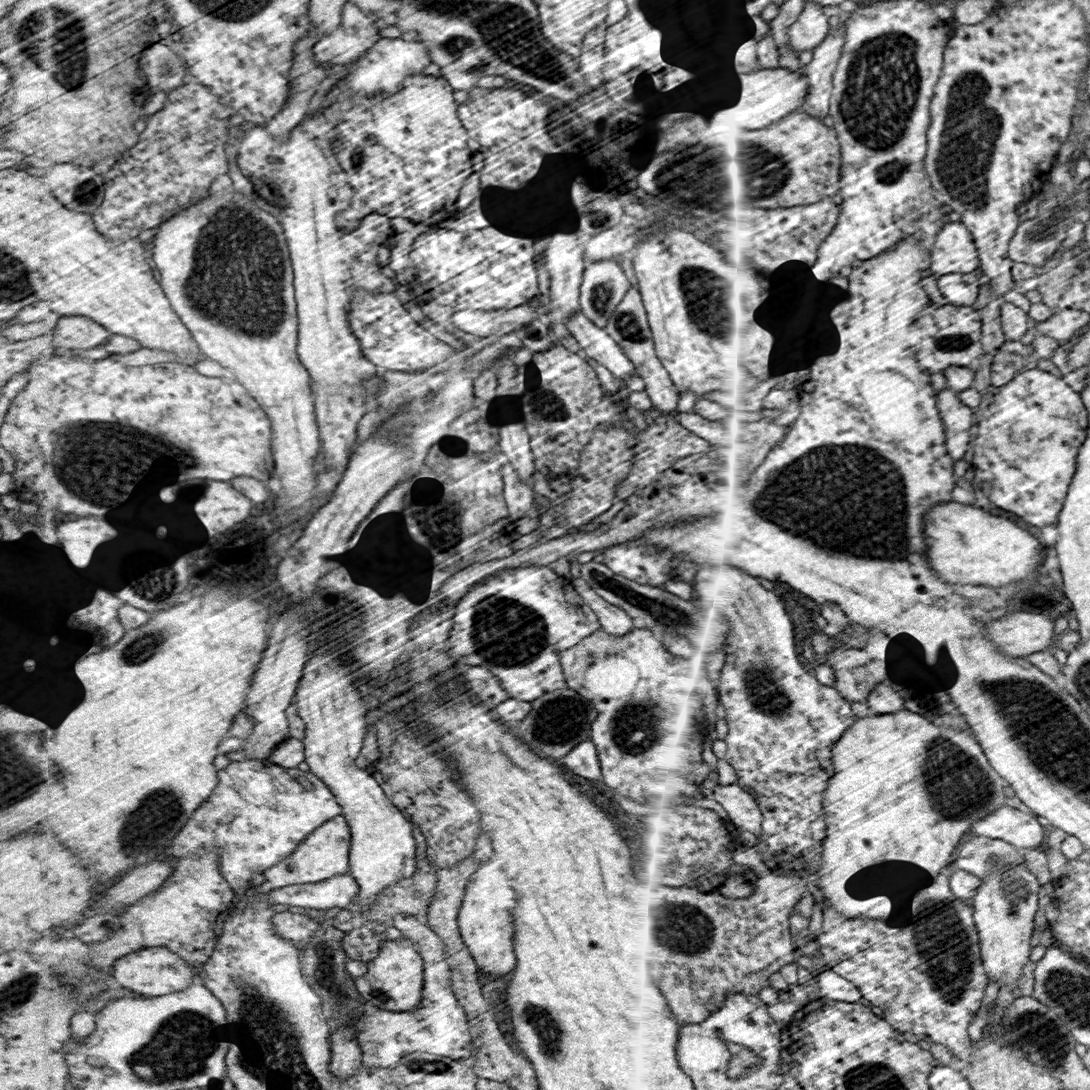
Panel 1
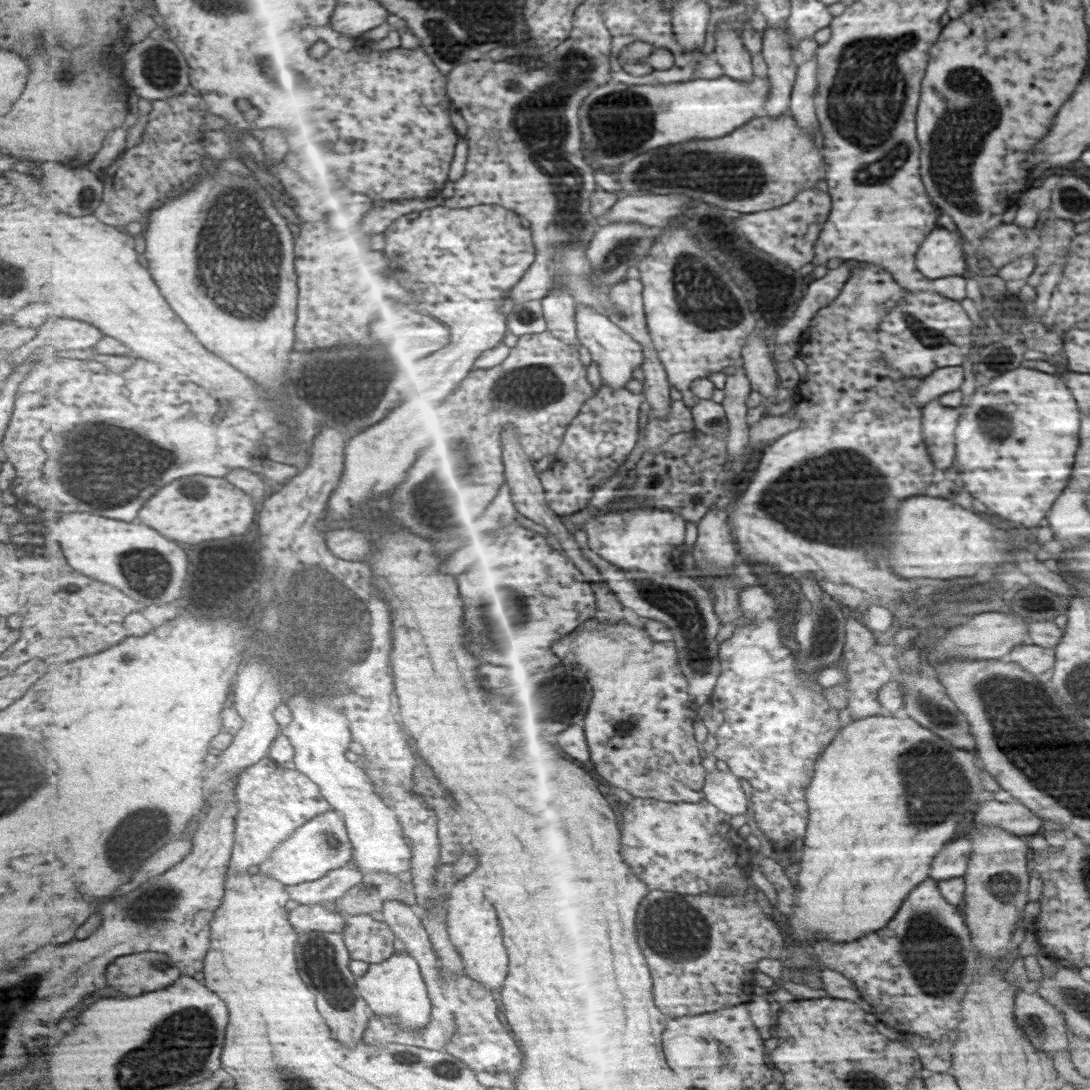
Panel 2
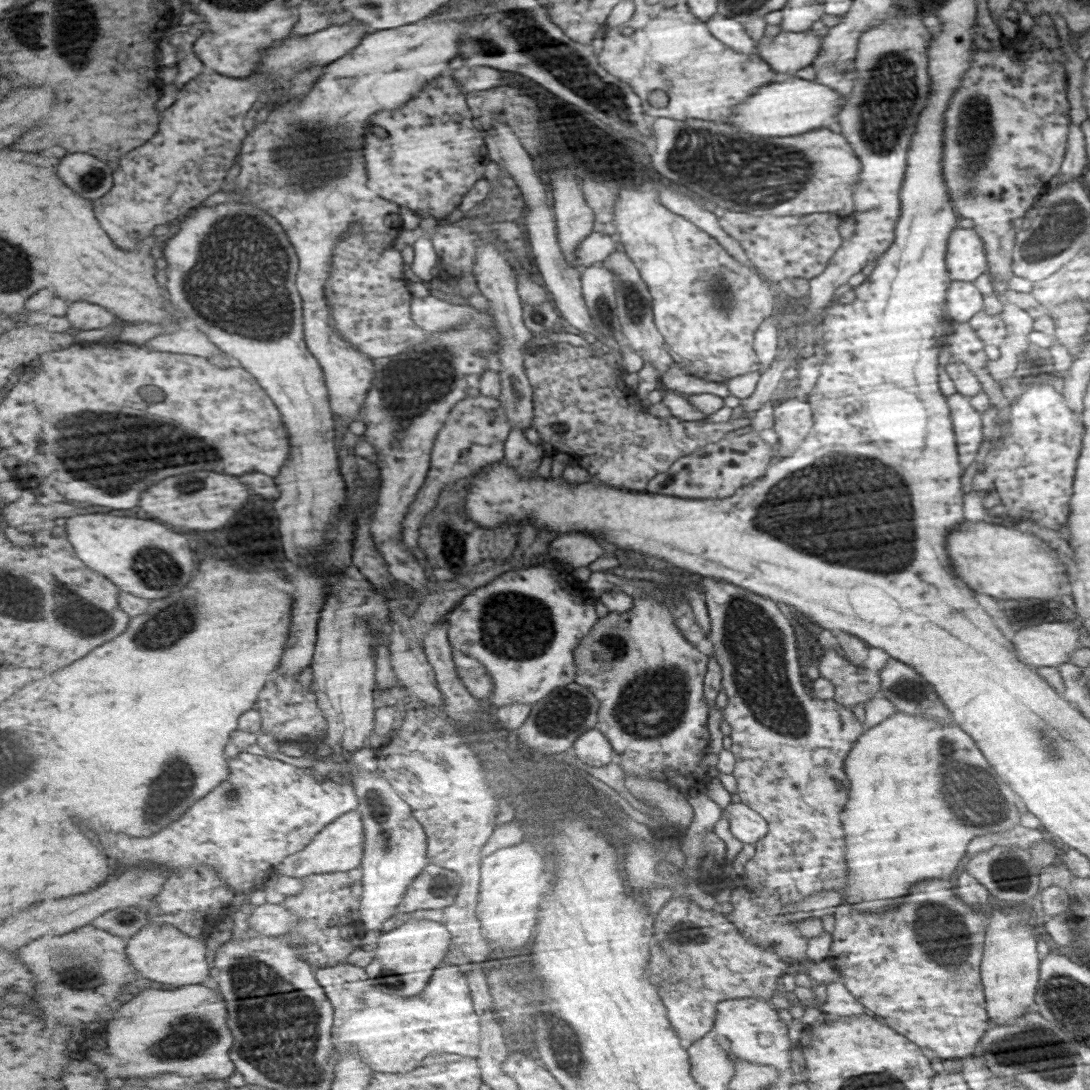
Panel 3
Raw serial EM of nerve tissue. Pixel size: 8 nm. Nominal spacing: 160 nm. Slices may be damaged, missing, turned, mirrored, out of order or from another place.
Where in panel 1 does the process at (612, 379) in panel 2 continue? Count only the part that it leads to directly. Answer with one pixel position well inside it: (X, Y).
(597, 344)

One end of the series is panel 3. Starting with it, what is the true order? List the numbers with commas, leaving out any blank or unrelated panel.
3, 1, 2

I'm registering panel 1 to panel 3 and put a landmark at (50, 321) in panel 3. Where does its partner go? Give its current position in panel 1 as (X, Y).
(49, 331)

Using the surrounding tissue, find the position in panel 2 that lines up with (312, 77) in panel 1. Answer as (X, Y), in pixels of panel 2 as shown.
(309, 58)

